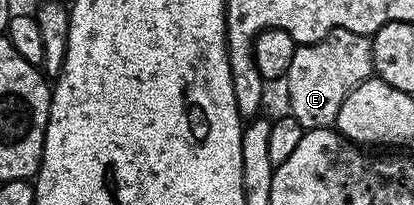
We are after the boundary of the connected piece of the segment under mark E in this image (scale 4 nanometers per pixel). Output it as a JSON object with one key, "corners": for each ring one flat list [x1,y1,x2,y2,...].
{"corners":[[338,27,316,43,298,45,285,77,290,115,297,118,304,130,332,127,341,102,373,71,370,37,351,30]]}

